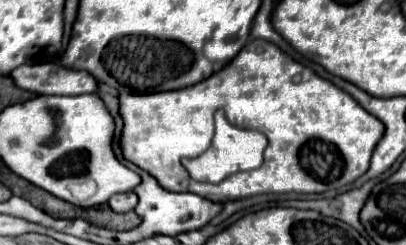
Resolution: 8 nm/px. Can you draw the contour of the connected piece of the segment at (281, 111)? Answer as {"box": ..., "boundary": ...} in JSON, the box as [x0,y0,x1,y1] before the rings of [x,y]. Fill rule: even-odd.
{"box":[118,39,384,203],"boundary":[[[254,39],[248,45],[244,45],[244,49],[224,69],[216,71],[212,77],[208,77],[202,83],[190,85],[186,89],[166,91],[166,93],[148,93],[148,95],[122,93],[122,95],[118,95],[118,99],[120,99],[120,115],[124,119],[124,127],[122,127],[122,135],[120,135],[120,149],[122,149],[124,159],[134,163],[140,169],[152,173],[152,177],[156,177],[160,181],[160,185],[164,185],[164,189],[168,189],[168,191],[190,191],[190,193],[196,193],[196,195],[200,195],[204,199],[212,199],[212,201],[220,201],[220,203],[226,203],[226,201],[232,201],[232,199],[242,199],[242,197],[252,197],[252,195],[260,195],[260,193],[292,193],[292,191],[294,193],[324,193],[324,191],[330,191],[330,189],[344,187],[344,185],[356,181],[360,175],[364,175],[368,171],[368,161],[372,157],[372,149],[376,147],[376,141],[384,135],[384,125],[380,125],[380,121],[376,121],[376,117],[372,117],[370,113],[364,113],[364,109],[360,109],[360,105],[356,105],[356,101],[352,101],[352,97],[348,97],[348,93],[344,93],[342,89],[336,89],[336,85],[332,85],[330,81],[324,81],[322,77],[318,77],[310,69],[306,69],[300,63],[292,61],[290,57],[286,57],[276,45],[264,43],[262,39]],[[216,109],[224,109],[224,115],[226,115],[226,119],[232,125],[244,127],[244,129],[254,129],[254,131],[260,131],[260,133],[264,133],[268,137],[268,147],[266,147],[266,157],[264,157],[266,161],[262,163],[260,169],[242,173],[242,177],[228,177],[228,179],[224,179],[218,185],[196,183],[196,181],[192,181],[192,177],[188,177],[188,171],[182,167],[180,161],[183,158],[197,157],[210,147],[215,131],[214,118],[211,113],[214,113]]]}

